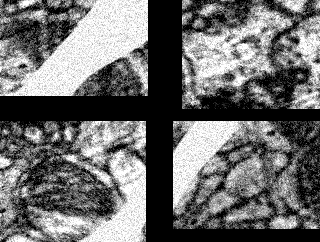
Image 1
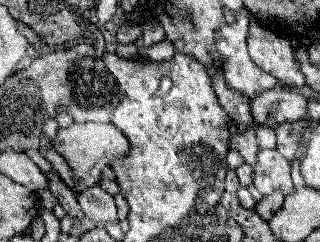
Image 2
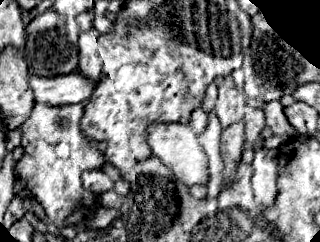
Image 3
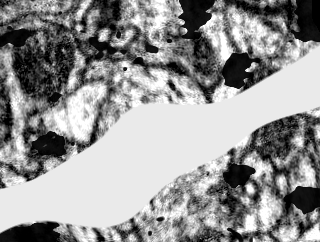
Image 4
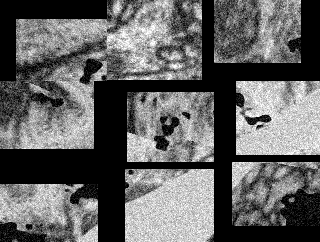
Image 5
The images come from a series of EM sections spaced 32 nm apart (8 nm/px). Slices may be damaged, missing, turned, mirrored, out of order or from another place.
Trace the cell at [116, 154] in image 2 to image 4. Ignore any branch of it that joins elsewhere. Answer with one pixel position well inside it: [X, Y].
[79, 115]

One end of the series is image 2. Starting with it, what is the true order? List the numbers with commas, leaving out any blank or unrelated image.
2, 1, 3, 4, 5

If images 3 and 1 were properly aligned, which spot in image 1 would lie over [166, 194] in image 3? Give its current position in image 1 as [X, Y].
[97, 195]

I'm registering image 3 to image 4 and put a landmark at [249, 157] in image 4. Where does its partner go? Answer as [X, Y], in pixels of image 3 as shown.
[91, 63]

